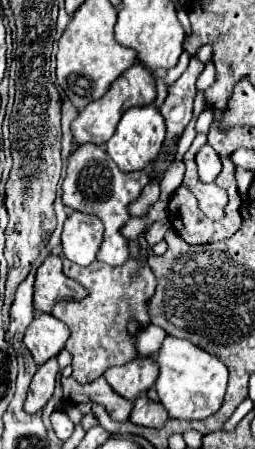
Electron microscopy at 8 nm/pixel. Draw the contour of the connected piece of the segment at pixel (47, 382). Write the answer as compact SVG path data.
M51 358L43 366L39 366L37 374L31 380L29 392L27 392L27 400L25 400L25 410L27 412L37 412L47 404L47 400L53 394L57 374L59 374L57 358Z

